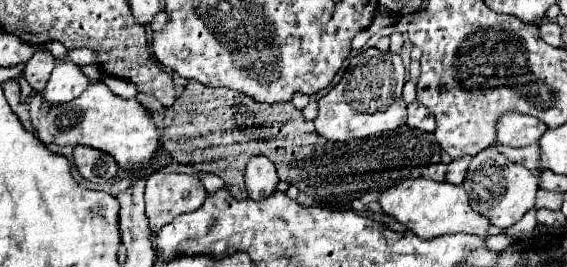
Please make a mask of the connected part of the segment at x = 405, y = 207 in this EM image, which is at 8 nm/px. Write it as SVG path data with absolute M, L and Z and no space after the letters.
M405 179L397 183L395 187L387 189L379 197L381 211L385 215L395 217L399 223L407 225L419 239L431 239L439 235L453 235L453 233L473 233L473 235L483 235L491 223L487 219L475 215L471 211L471 205L467 201L467 193L463 191L461 185L451 185L451 183L439 183L431 179Z

